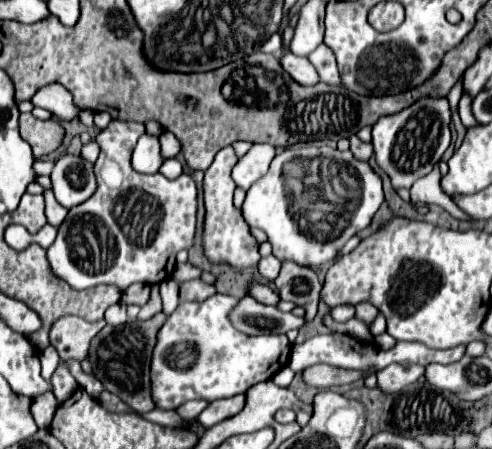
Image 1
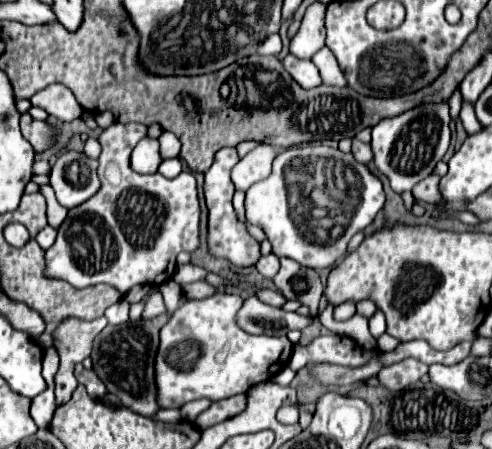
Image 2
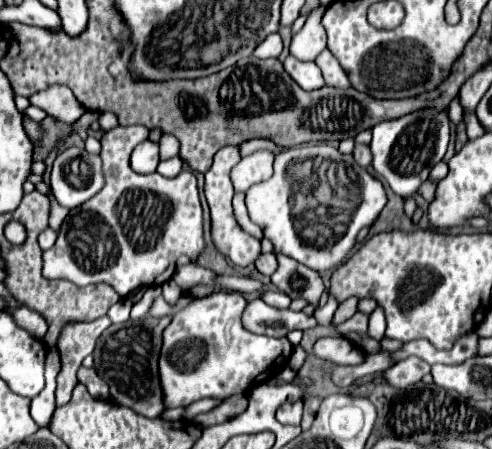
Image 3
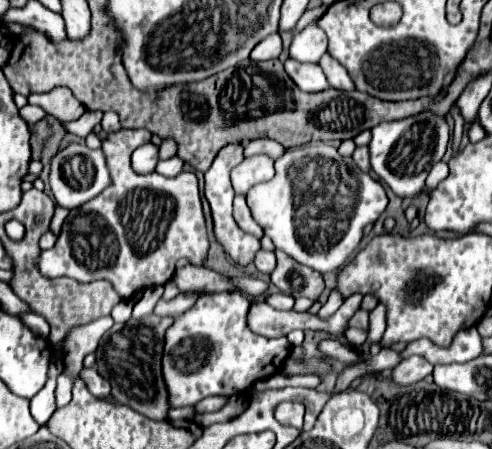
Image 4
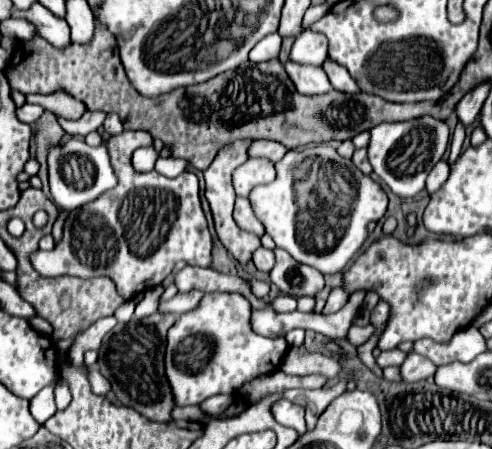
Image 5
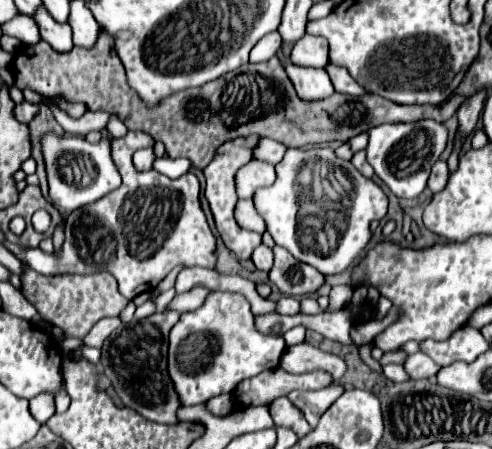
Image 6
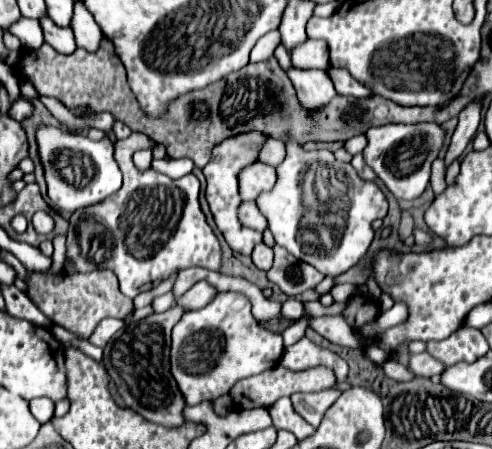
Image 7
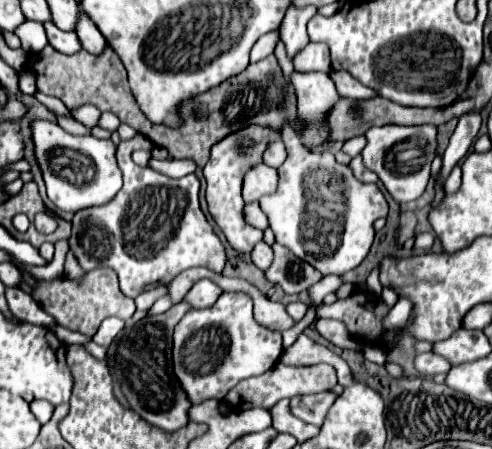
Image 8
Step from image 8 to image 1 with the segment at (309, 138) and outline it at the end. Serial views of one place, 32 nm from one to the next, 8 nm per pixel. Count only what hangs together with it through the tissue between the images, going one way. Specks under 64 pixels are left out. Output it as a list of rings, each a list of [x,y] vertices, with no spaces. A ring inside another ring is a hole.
[[[286,52],[282,58],[280,58],[280,64],[282,68],[298,82],[298,84],[304,84],[304,86],[312,86],[316,82],[320,82],[320,78],[316,76],[316,68],[312,68],[312,64],[308,64],[306,58],[300,58],[292,52]]]

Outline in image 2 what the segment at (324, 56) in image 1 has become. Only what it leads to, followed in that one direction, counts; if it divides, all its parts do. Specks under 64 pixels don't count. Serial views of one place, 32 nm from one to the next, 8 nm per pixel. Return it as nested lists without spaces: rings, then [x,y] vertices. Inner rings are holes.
[[[326,46],[320,48],[312,56],[312,62],[320,70],[320,76],[322,76],[322,82],[324,84],[330,84],[330,86],[346,86],[344,84],[344,74],[340,72],[340,66],[338,66],[334,54],[330,52],[330,48],[326,48]]]

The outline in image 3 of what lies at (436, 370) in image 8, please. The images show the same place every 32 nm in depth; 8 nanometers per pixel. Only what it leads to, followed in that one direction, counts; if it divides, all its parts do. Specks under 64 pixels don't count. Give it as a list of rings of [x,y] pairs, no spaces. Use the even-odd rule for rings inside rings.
[[[412,356],[412,358],[400,360],[394,366],[386,368],[382,372],[382,378],[392,388],[406,388],[410,384],[420,382],[428,372],[430,372],[430,364],[424,364],[424,362],[416,360],[416,356]]]

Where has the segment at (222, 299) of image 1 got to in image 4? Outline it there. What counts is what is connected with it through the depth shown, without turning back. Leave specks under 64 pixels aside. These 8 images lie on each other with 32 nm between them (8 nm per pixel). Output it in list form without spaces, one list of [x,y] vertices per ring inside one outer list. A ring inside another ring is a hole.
[[[214,292],[202,294],[192,308],[178,314],[172,326],[166,330],[164,354],[162,354],[162,378],[168,390],[168,404],[172,408],[178,406],[194,406],[202,398],[208,396],[232,396],[248,390],[258,380],[266,380],[282,370],[284,360],[290,356],[292,346],[286,338],[264,338],[248,330],[246,312],[250,302],[242,292]]]

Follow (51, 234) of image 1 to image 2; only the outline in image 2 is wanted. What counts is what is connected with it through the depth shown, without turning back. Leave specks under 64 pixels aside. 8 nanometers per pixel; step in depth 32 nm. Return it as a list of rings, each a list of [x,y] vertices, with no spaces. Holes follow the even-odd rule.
[[[46,226],[46,228],[42,228],[42,230],[36,234],[36,242],[38,242],[40,248],[44,248],[44,250],[48,250],[48,248],[54,244],[54,240],[56,240],[56,230],[54,230],[52,226]]]

